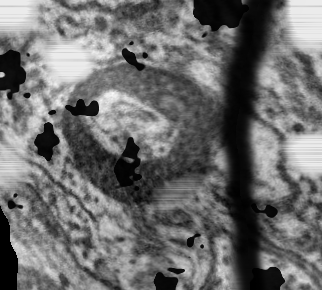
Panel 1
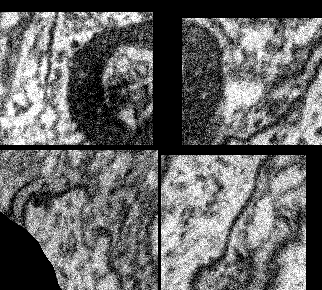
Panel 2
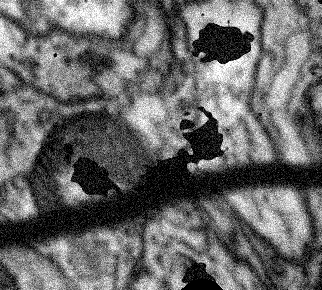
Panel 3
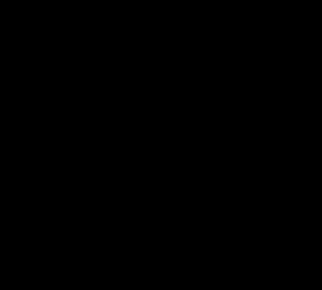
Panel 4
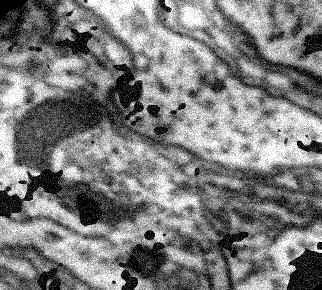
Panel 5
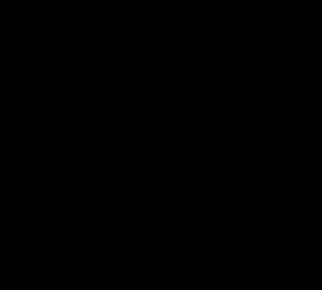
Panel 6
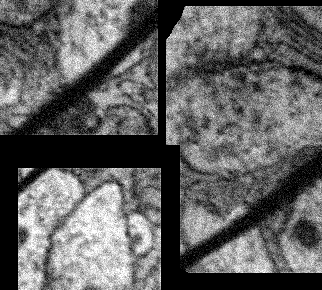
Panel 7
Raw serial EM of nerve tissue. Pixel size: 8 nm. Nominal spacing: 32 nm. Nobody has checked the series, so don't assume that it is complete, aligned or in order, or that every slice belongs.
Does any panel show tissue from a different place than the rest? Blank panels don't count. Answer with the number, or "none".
7

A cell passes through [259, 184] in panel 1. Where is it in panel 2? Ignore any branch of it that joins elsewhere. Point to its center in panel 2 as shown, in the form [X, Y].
[213, 177]

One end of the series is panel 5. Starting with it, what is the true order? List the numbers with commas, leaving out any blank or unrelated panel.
5, 3, 2, 1

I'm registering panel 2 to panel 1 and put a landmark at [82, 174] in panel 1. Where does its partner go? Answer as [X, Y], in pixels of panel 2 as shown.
[69, 64]

